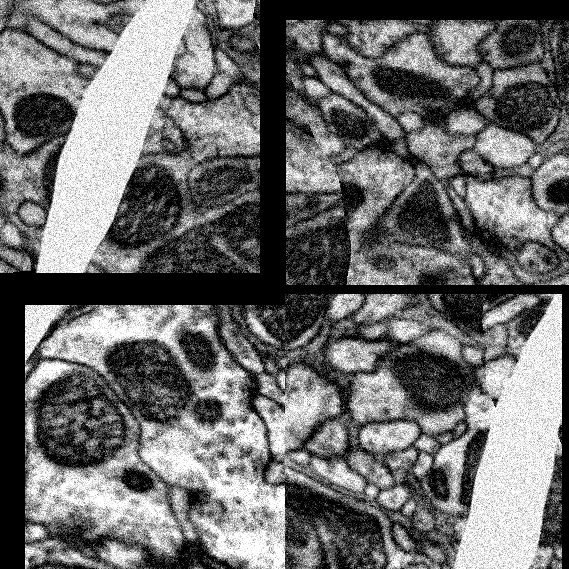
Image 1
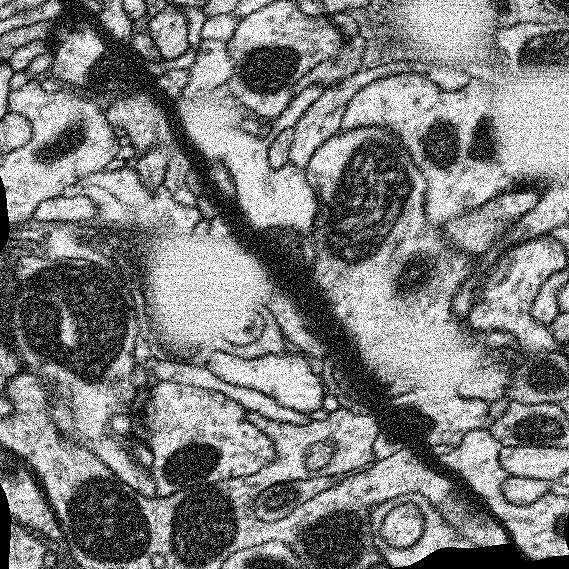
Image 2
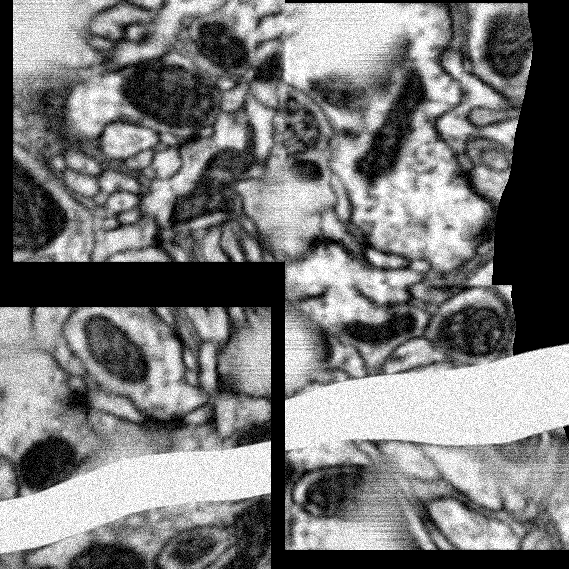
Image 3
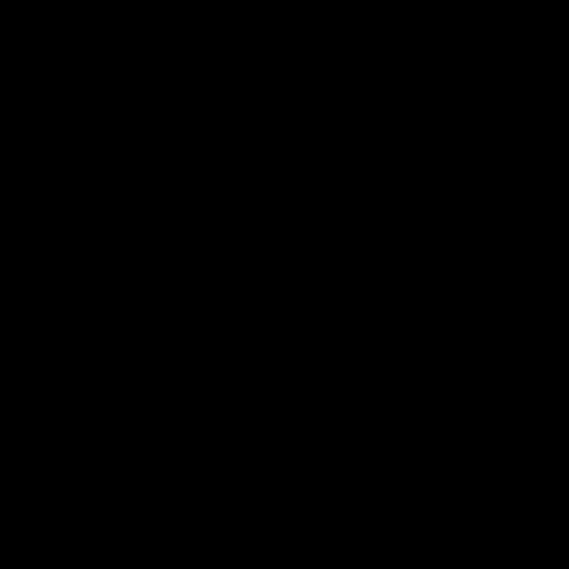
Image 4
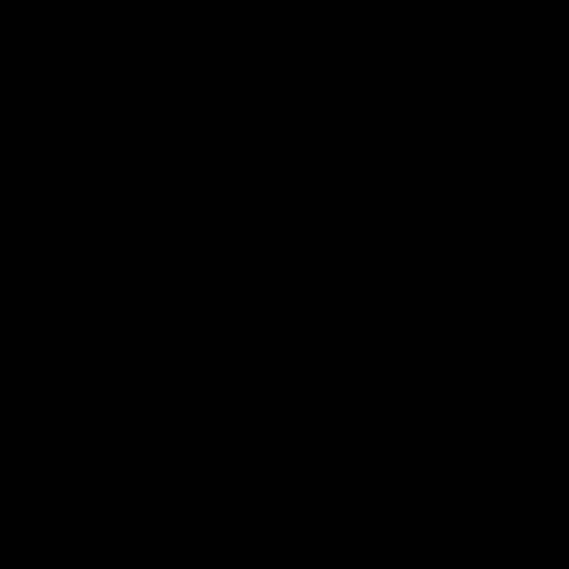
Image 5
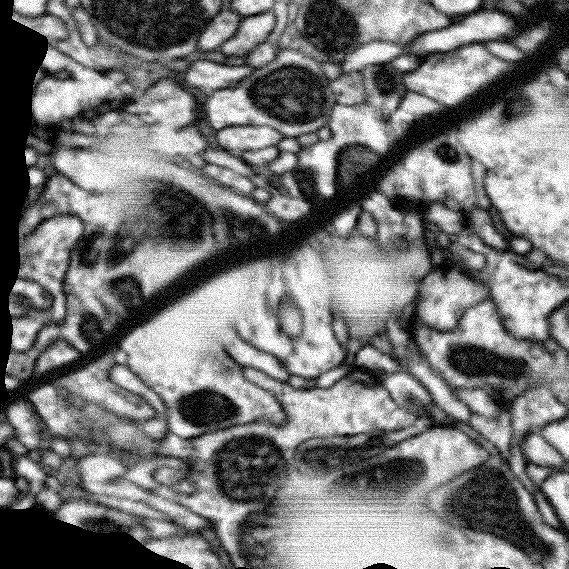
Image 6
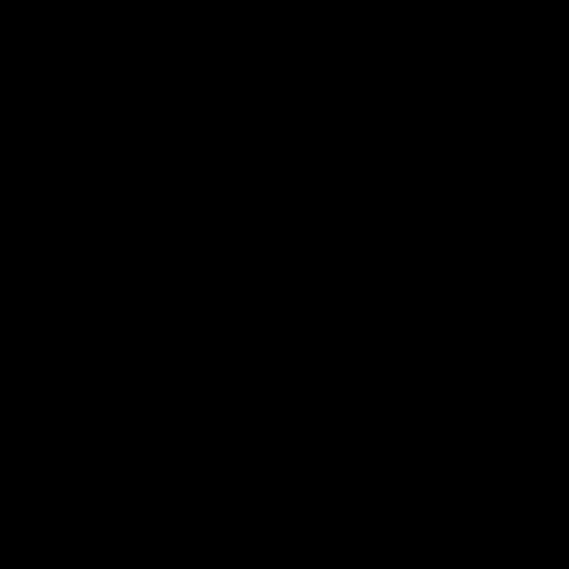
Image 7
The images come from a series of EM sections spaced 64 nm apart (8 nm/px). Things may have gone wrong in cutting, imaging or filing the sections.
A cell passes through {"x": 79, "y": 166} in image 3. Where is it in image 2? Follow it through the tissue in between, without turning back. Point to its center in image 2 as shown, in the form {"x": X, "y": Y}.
{"x": 152, "y": 168}

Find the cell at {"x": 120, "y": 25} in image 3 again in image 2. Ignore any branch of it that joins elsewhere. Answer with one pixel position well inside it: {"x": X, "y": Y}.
{"x": 211, "y": 69}

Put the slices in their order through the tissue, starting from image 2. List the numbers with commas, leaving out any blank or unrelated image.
2, 1, 6, 3

